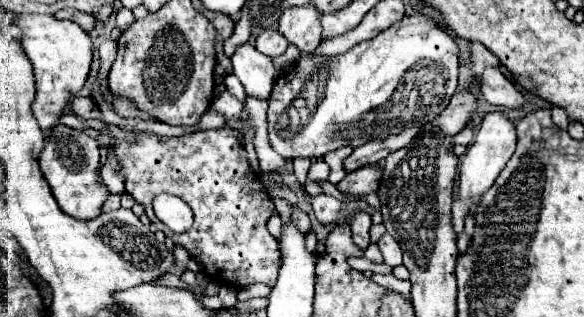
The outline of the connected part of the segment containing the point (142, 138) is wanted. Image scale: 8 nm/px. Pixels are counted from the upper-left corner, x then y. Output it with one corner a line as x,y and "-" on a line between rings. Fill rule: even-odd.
225,126
225,128
203,130
203,132
195,132
195,134
179,136
179,138
157,136
153,132
141,132
141,130
133,130
131,134
135,134
133,142
117,138
111,150
121,166
119,174
125,178
125,192
133,200
137,200
139,204
145,206
145,214
157,226
157,230
163,230
163,234
167,238
171,238
173,244
183,246
191,258
195,258
199,264
203,264
201,270
205,274
211,274
209,278
219,286
245,288
245,286
259,284
259,282
263,282
267,286
275,286
281,256
279,256
277,240
267,232
267,220
275,212
275,204
267,198
259,176
255,176
249,168
247,152
245,152
243,144
239,142
239,130
-
161,192
179,196
179,198
183,198
183,202
187,202
191,206
191,210
195,214
195,222
187,232
175,234
175,232
163,228
163,224
155,218
151,200
155,194
161,194

